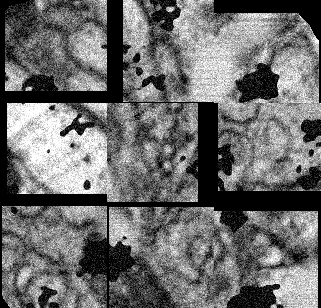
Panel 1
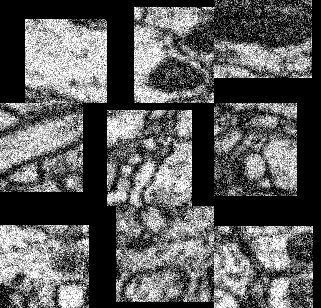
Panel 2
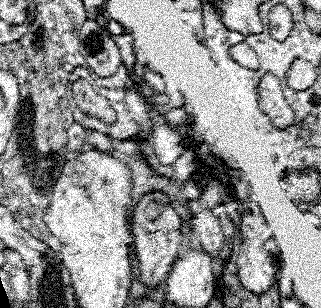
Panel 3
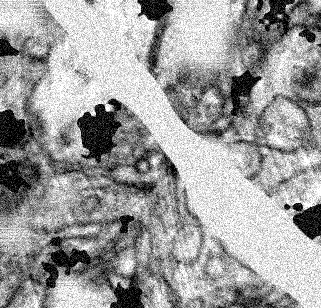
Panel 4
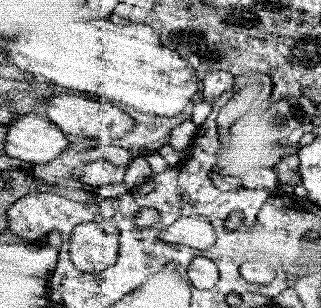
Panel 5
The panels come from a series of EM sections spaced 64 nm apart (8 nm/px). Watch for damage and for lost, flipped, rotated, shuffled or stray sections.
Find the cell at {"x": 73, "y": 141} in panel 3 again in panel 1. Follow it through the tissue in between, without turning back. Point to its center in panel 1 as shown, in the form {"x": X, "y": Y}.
{"x": 172, "y": 243}

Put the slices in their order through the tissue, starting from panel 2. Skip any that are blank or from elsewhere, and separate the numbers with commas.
2, 1, 4, 5, 3

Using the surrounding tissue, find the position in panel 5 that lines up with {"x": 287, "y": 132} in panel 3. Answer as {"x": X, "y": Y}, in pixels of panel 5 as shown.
{"x": 147, "y": 238}

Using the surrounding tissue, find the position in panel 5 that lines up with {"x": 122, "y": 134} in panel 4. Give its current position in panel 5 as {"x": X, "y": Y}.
{"x": 141, "y": 119}

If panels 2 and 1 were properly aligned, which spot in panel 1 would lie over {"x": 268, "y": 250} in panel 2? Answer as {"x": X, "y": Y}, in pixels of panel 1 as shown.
{"x": 309, "y": 223}

